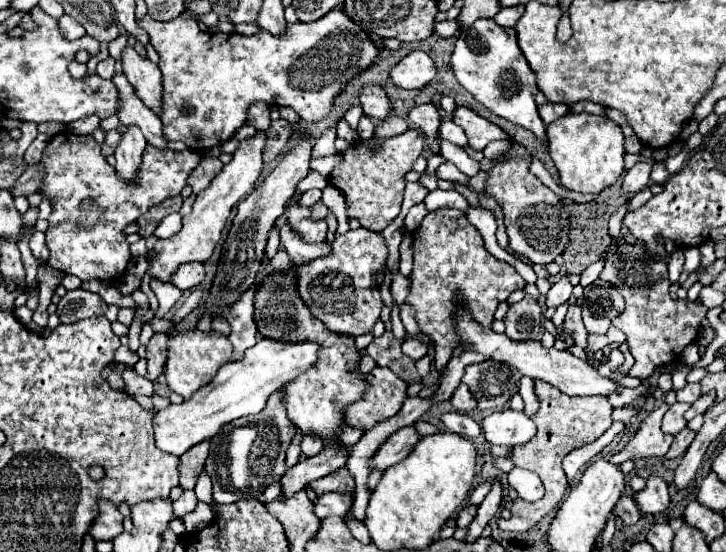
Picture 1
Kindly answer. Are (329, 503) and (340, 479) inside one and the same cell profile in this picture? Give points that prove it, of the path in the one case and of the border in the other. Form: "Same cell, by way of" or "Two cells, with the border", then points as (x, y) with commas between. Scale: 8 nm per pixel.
Two cells, with the border (318, 497), (321, 496), (321, 494), (327, 494), (327, 492), (336, 492), (344, 495), (354, 495)

